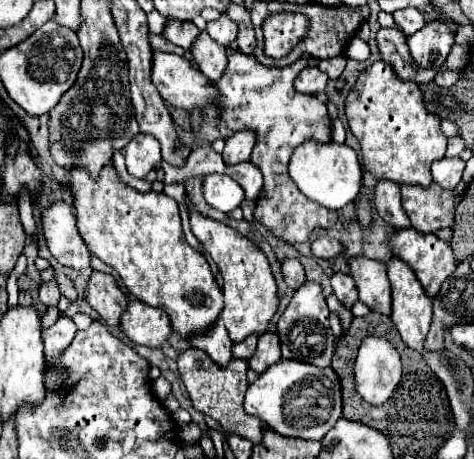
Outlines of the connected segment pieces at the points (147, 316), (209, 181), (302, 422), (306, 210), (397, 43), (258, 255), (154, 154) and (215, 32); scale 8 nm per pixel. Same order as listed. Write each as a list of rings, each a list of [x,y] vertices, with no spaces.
[[[130,299],[120,317],[120,331],[136,345],[160,347],[172,329],[164,311],[142,305],[138,299]]]
[[[222,173],[206,175],[202,179],[202,189],[204,189],[206,203],[222,213],[236,209],[244,199],[242,187],[232,177],[222,175]]]
[[[282,359],[276,365],[268,367],[258,377],[258,381],[248,387],[244,409],[248,415],[258,417],[262,425],[282,437],[322,441],[322,437],[342,417],[340,379],[332,371],[332,367],[320,369],[308,363]]]
[[[228,49],[226,73],[222,73],[218,81],[210,81],[210,85],[218,89],[216,127],[220,135],[226,139],[242,129],[252,129],[252,133],[256,135],[256,145],[250,161],[260,169],[264,187],[256,199],[254,219],[276,239],[288,245],[310,241],[316,227],[330,229],[338,221],[336,211],[322,209],[314,201],[306,201],[306,197],[298,193],[288,175],[288,161],[296,145],[306,139],[330,141],[330,115],[326,103],[318,101],[314,95],[298,93],[292,85],[296,75],[304,67],[306,61],[296,61],[294,65],[284,69],[266,69],[252,55]]]
[[[396,25],[390,29],[378,31],[378,49],[382,55],[382,61],[390,63],[394,73],[402,77],[402,81],[414,81],[414,83],[428,83],[434,77],[434,69],[418,69],[410,57],[406,35]]]
[[[190,211],[190,225],[194,235],[202,243],[204,251],[212,257],[222,275],[222,293],[224,293],[222,321],[226,325],[230,339],[234,343],[242,343],[248,335],[266,333],[270,319],[278,311],[278,295],[276,295],[276,281],[270,273],[270,265],[264,253],[252,241],[238,235],[232,227],[216,223],[192,211]]]
[[[138,133],[126,147],[124,147],[126,167],[132,177],[144,179],[158,163],[160,163],[160,145],[154,137],[146,133]]]
[[[222,13],[222,17],[220,17],[218,21],[210,21],[210,23],[206,25],[206,31],[208,31],[208,35],[210,35],[214,41],[218,41],[220,45],[228,47],[232,41],[236,41],[238,27],[236,27],[236,23],[234,23],[232,19],[228,19],[228,17]]]

